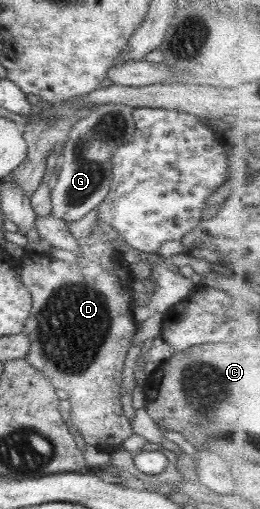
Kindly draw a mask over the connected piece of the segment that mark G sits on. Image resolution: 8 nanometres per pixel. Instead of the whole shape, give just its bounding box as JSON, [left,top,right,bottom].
[50,104,135,221]

